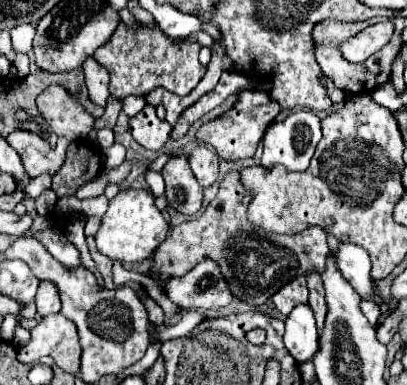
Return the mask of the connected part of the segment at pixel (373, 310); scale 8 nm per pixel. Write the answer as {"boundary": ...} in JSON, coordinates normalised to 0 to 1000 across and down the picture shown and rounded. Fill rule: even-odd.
{"boundary":[[[889,774],[889,784],[885,784],[885,805],[889,805],[889,816],[904,826],[904,836],[919,847],[924,831],[929,831],[929,821],[934,821],[934,795],[929,795],[924,784],[914,784],[914,779]]]}

